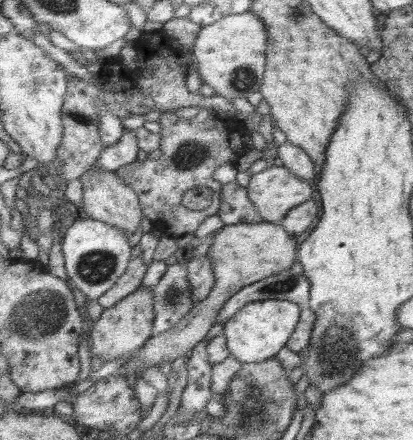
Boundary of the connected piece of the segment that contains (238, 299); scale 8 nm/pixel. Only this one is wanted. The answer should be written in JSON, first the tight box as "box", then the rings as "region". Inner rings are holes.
{"box":[212,259,312,334],"region":[[[297,259],[289,270],[265,277],[259,282],[254,282],[239,292],[236,292],[226,303],[220,312],[212,334],[221,330],[229,319],[233,318],[239,310],[249,302],[264,300],[290,300],[301,307],[309,307],[312,292],[312,282],[304,273],[302,262]]]}

